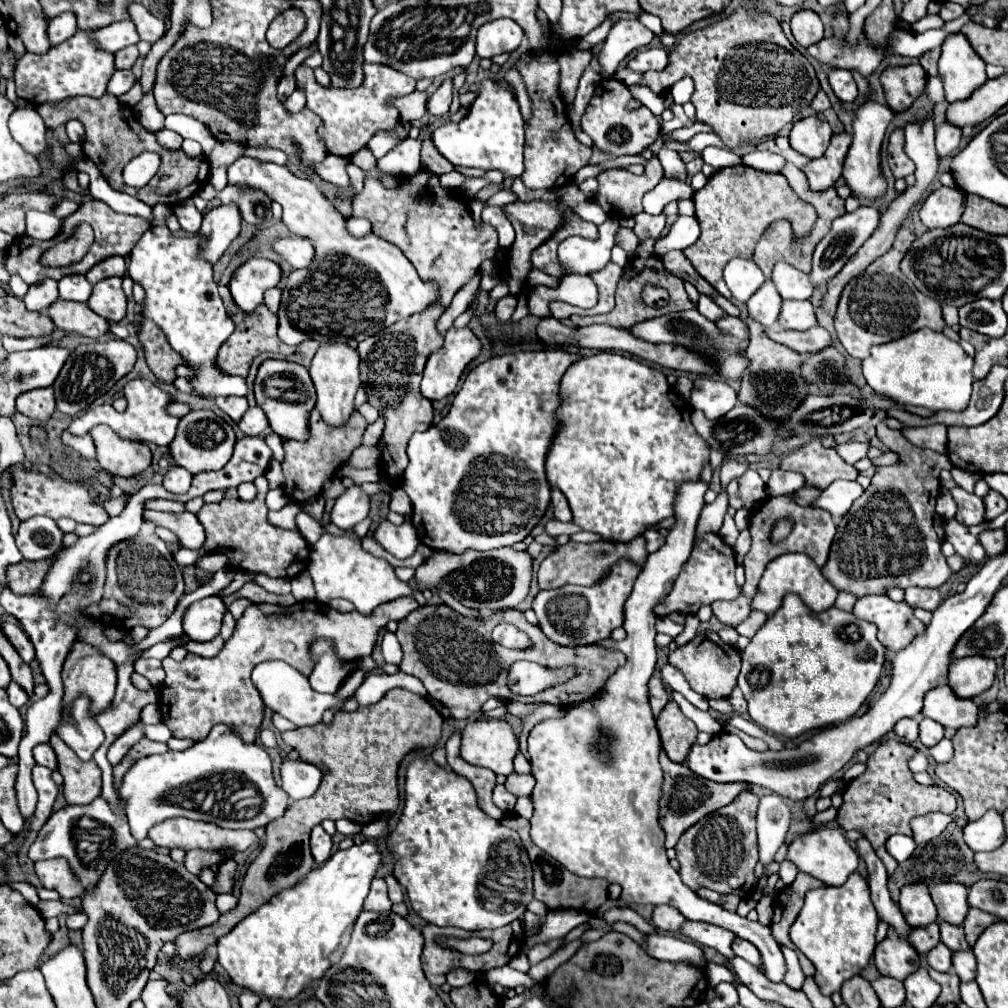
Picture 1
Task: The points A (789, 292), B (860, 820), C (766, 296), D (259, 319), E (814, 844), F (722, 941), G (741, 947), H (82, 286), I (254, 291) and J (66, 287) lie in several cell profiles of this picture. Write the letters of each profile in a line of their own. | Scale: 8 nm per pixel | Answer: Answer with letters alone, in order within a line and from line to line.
A
B
C
D
E
F
G
H J
I

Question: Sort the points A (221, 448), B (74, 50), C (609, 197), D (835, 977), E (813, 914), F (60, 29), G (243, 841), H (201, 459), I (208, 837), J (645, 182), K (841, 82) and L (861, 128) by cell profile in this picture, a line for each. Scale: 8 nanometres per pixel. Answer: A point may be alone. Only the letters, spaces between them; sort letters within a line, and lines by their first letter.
A H
B
C J
D E
F
G I
K
L

